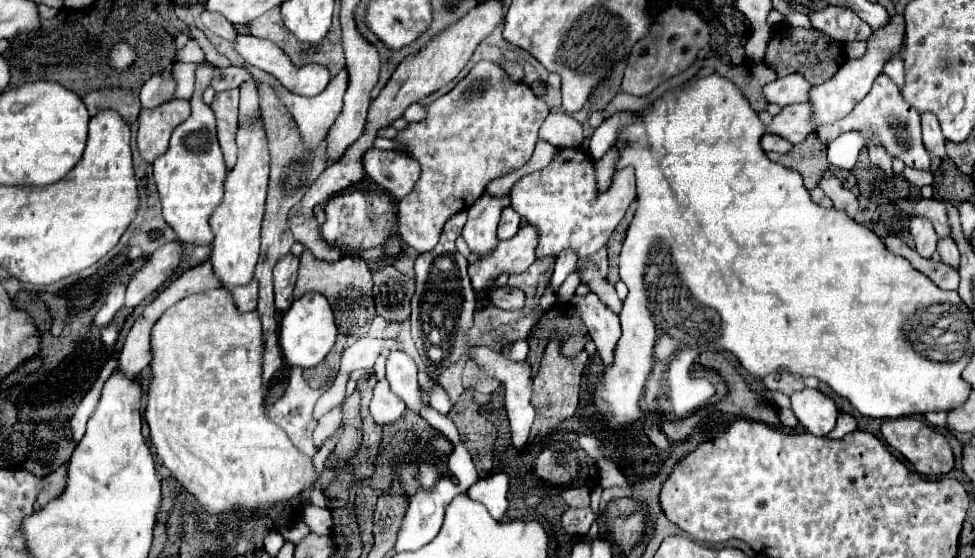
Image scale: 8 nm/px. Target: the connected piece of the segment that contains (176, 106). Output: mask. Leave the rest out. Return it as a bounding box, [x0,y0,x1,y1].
[138,99,190,163]

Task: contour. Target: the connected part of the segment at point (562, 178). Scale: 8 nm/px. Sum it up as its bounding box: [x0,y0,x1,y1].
[510,147,634,261]

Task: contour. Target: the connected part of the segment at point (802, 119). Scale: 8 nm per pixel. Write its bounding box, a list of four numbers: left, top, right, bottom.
[766,103,814,143]

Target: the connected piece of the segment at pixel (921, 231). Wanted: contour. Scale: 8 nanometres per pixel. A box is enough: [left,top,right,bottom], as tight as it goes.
[910,217,938,259]

